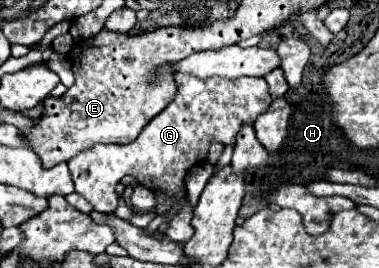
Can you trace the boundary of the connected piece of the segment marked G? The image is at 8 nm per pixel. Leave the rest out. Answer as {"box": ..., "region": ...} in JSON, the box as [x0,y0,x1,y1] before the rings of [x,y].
{"box":[69,72,273,242],"region":[[[177,72],[175,84],[175,100],[161,114],[157,114],[133,142],[97,144],[69,160],[69,172],[75,182],[75,192],[81,194],[97,212],[113,212],[117,208],[115,184],[127,174],[155,192],[157,214],[167,214],[173,204],[181,202],[183,208],[169,220],[171,228],[167,230],[167,236],[173,242],[187,242],[193,236],[193,210],[189,204],[185,204],[185,174],[191,166],[207,158],[207,150],[213,142],[235,144],[241,126],[253,124],[259,114],[269,110],[273,98],[267,94],[265,78],[201,80],[197,76]]]}

